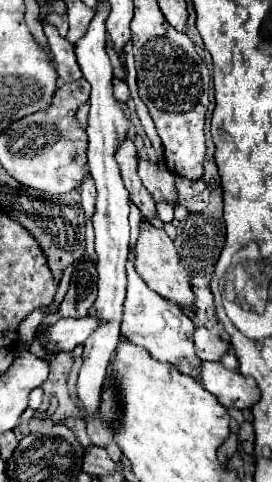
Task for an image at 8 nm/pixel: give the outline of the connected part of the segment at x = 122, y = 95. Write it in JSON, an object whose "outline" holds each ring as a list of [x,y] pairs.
{"outline":[[[114,77],[114,95],[116,95],[116,99],[118,99],[120,103],[126,103],[126,101],[128,101],[128,97],[130,97],[130,91],[128,91],[128,85],[126,85],[126,81],[122,81],[122,79]]]}

